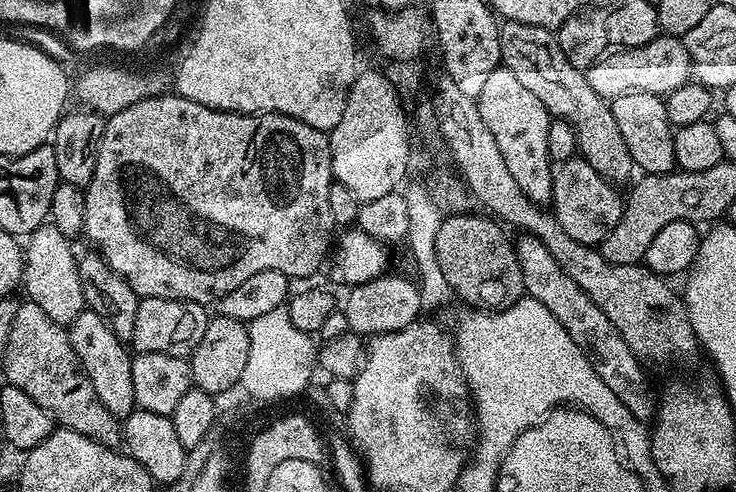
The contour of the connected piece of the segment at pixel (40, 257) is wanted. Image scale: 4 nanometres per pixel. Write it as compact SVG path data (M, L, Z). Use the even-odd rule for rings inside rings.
M46 222L27 237L23 245L24 279L22 292L34 306L39 306L54 322L72 324L78 314L85 311L82 282L78 278L78 252L72 249L73 241L62 234L51 222Z

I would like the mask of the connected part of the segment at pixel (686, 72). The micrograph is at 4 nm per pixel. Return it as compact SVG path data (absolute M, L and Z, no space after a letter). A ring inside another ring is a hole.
M660 34L646 45L609 51L597 59L586 73L594 93L610 102L622 94L654 94L667 97L668 93L678 90L678 86L693 79L694 65L688 51L677 37Z

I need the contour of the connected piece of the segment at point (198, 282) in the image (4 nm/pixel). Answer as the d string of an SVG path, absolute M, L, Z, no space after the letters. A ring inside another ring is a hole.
M179 94L168 95L147 96L142 102L134 102L134 106L126 106L126 110L118 110L118 114L105 119L94 178L90 178L84 189L86 218L83 235L92 239L91 247L104 257L105 262L118 275L124 277L137 296L189 300L205 306L215 305L217 300L230 294L230 290L246 282L246 278L262 270L278 270L290 278L321 271L329 259L334 244L332 231L337 227L334 214L330 214L330 186L334 183L334 177L327 135L314 126L306 126L306 122L296 120L293 116L284 116L280 112L223 112L198 102L190 102L190 98Z

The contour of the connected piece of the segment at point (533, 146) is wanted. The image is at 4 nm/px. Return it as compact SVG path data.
M503 66L490 74L482 94L474 99L482 114L482 122L486 122L490 134L494 134L494 142L498 142L498 150L502 150L502 159L510 169L510 175L514 182L518 182L518 190L534 203L547 205L552 199L554 165L546 150L546 138L553 121L546 106L518 82L517 75Z

